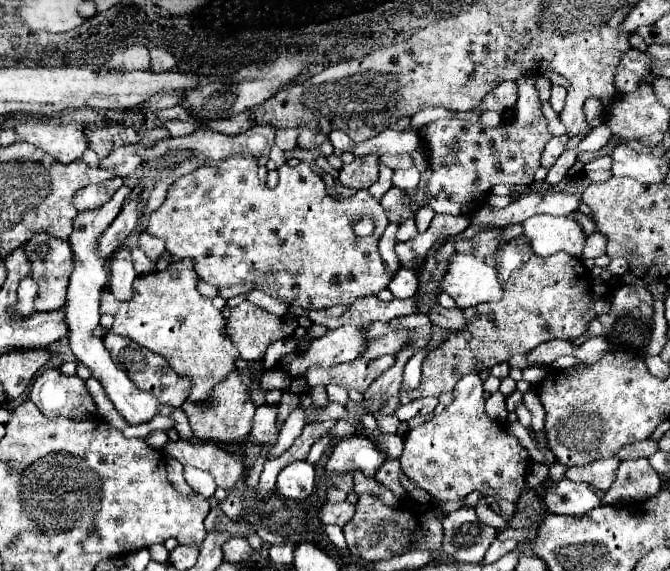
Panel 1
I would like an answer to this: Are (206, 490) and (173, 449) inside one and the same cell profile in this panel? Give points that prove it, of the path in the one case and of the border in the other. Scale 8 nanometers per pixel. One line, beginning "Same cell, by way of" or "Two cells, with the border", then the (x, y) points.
Two cells, with the border (184, 467), (191, 466), (209, 472), (214, 477), (217, 487)

